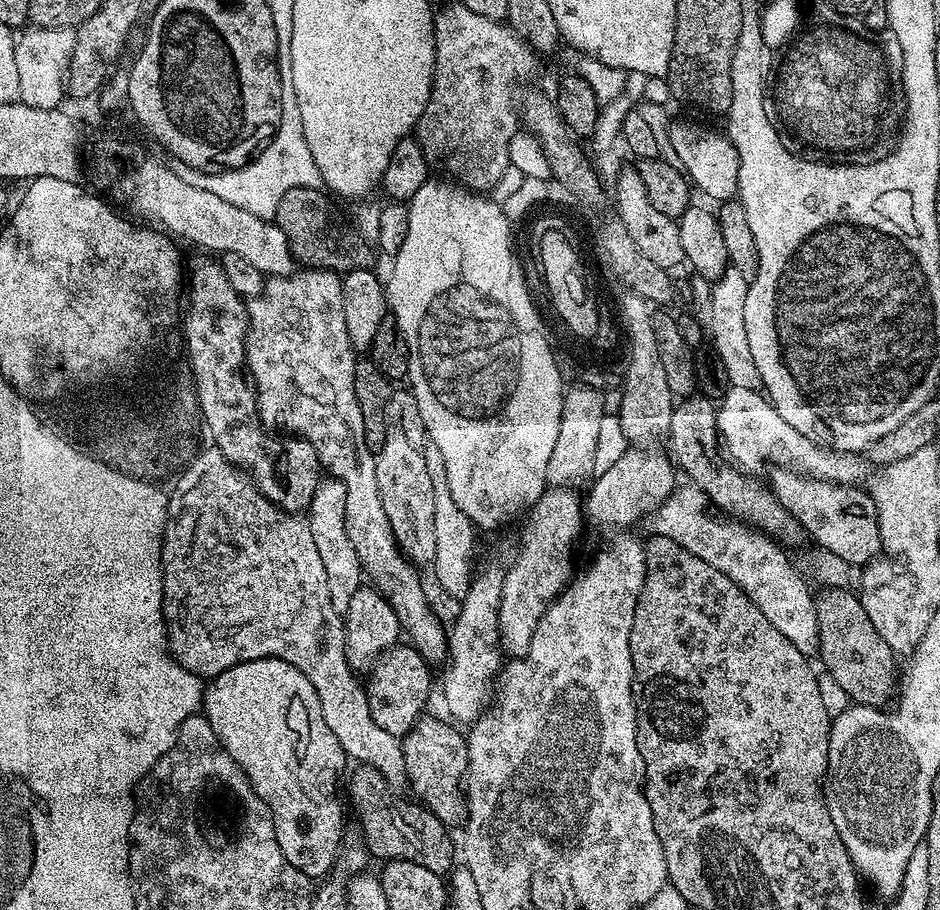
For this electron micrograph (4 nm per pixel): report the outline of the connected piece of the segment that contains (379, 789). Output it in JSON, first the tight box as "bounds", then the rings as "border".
{"bounds":[348,766,453,874],"border":[[[360,766],[348,780],[348,796],[352,799],[352,808],[360,819],[360,832],[364,846],[373,857],[380,862],[389,860],[413,860],[418,866],[426,866],[426,870],[434,870],[441,874],[453,871],[452,836],[448,825],[411,799],[399,800],[397,793],[388,787],[386,778],[378,770],[369,766]]]}

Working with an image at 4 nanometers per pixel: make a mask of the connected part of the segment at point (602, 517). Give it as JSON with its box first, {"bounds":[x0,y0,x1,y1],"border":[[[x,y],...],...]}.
{"bounds":[584,450,678,528],"border":[[[625,450],[610,470],[599,473],[591,481],[592,489],[584,504],[587,519],[589,516],[594,523],[605,524],[608,528],[624,528],[634,523],[643,512],[650,511],[652,507],[653,511],[672,495],[678,484],[673,461],[667,455],[644,455],[648,454],[640,450]]]}

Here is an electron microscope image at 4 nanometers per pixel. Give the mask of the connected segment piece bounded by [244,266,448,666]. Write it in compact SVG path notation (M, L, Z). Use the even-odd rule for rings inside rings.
M311 266L293 271L291 276L274 276L265 283L260 296L253 296L247 301L246 307L248 334L244 338L244 354L248 375L256 390L256 413L269 430L303 436L306 442L310 442L310 446L314 446L321 469L331 479L342 482L346 490L346 538L350 538L350 546L354 546L354 554L358 554L361 573L373 580L369 581L383 592L394 614L398 614L398 622L407 643L416 648L429 665L443 665L448 655L445 625L440 625L428 601L428 592L416 573L419 571L401 552L394 538L394 530L390 530L390 518L386 518L386 510L382 507L382 494L378 494L376 458L366 446L362 410L358 410L358 398L354 394L354 370L358 356L346 334L341 277L326 268Z

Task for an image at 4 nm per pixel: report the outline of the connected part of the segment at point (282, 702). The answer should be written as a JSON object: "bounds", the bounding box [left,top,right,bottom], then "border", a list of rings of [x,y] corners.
{"bounds":[202,656,346,877],"border":[[[276,656],[235,664],[230,666],[230,670],[222,670],[222,674],[207,681],[202,715],[210,722],[220,745],[247,774],[252,788],[260,795],[260,801],[272,813],[276,841],[278,846],[282,846],[282,854],[286,854],[286,862],[307,876],[327,877],[332,864],[334,868],[337,863],[345,839],[344,808],[336,793],[336,783],[340,780],[346,757],[338,738],[334,738],[330,726],[326,726],[322,702],[318,702],[318,694],[314,686],[310,686],[310,678],[290,662]]]}

